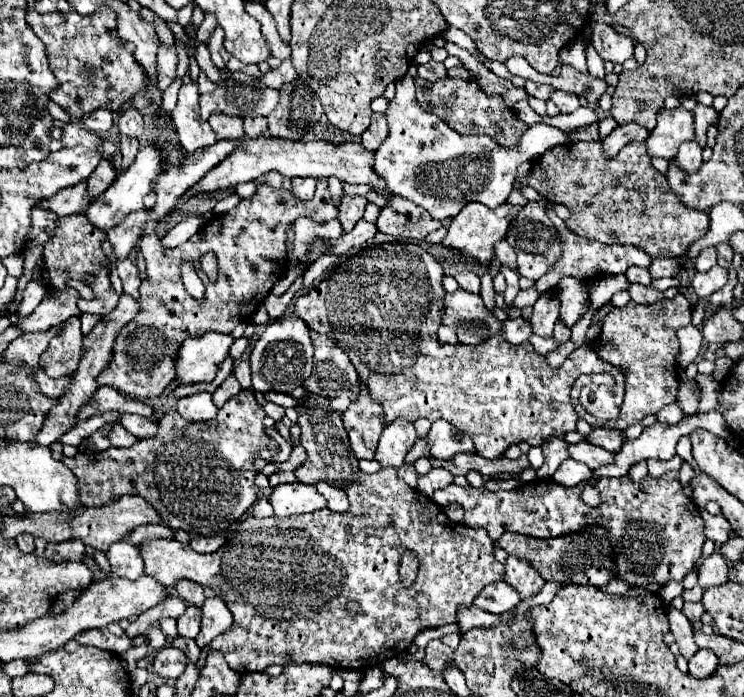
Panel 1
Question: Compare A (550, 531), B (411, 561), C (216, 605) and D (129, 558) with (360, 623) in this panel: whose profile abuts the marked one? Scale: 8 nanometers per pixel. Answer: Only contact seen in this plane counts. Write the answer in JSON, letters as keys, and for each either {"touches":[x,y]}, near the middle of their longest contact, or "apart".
{"A":{"touches":[478,528]},"B":{"touches":[400,572]},"C":{"touches":[230,613]},"D":{"touches":[142,559]}}

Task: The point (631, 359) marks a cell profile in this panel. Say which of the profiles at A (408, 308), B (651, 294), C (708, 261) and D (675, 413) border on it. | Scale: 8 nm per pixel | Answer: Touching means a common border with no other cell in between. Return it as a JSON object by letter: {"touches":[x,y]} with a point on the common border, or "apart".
{"A":{"touches":[576,379]},"B":{"touches":[653,302]},"C":"apart","D":{"touches":[664,406]}}

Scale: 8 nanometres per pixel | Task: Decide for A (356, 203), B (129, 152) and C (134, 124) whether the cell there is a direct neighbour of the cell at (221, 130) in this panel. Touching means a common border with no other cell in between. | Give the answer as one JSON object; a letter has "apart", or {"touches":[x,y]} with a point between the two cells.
{"A":"apart","B":"apart","C":"apart"}

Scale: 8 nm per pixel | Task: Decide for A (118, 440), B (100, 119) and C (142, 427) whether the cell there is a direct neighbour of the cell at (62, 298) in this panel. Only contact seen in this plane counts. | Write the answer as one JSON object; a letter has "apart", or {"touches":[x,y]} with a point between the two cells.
{"A":"apart","B":"apart","C":"apart"}

